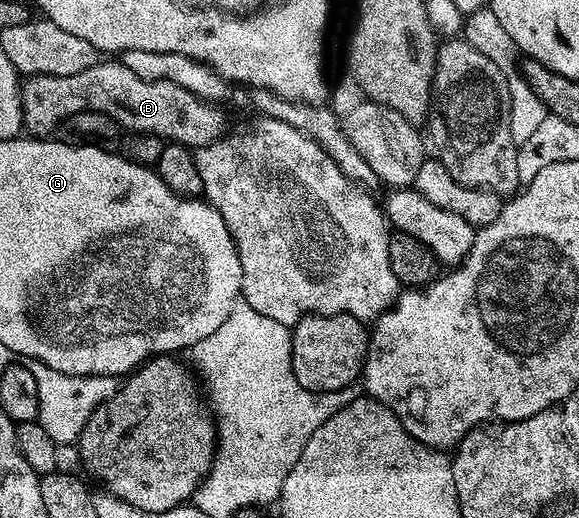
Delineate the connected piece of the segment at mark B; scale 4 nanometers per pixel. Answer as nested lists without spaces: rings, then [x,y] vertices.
[[[98,61],[89,69],[66,77],[32,75],[22,82],[21,111],[24,130],[35,137],[50,136],[67,117],[81,112],[103,112],[122,130],[154,135],[191,149],[205,147],[227,131],[223,110],[195,97],[190,90],[166,79],[147,80],[136,76],[123,61]]]

